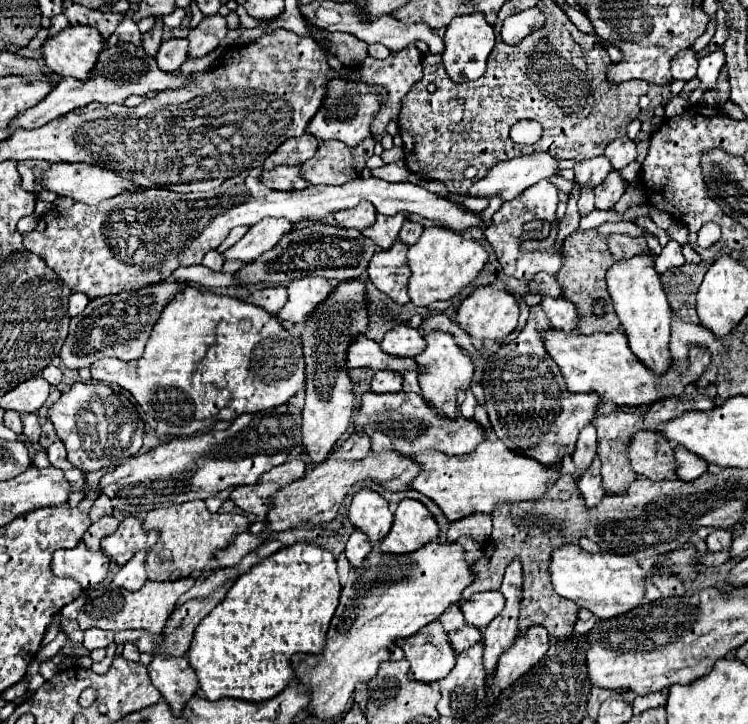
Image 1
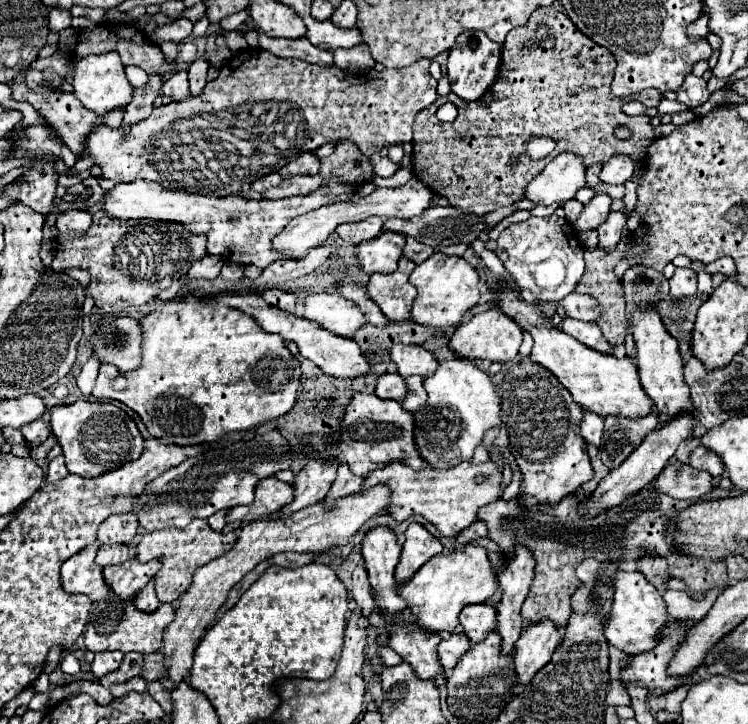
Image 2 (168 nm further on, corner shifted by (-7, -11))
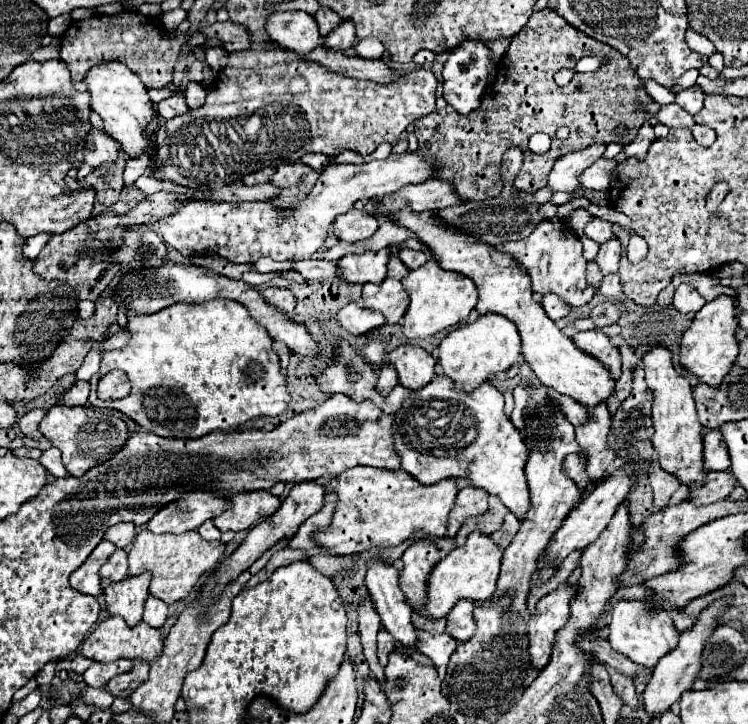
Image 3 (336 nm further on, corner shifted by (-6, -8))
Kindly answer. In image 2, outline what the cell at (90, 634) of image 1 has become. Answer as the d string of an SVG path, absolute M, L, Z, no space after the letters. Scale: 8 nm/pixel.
M97 652L91 664L91 672L95 674L95 678L101 678L103 674L117 670L121 664L121 658L123 658L123 652L101 652L101 654Z

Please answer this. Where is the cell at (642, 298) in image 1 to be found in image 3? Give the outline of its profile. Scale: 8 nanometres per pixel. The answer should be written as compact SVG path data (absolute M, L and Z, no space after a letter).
M664 347L650 349L650 353L646 353L642 357L642 363L644 363L644 371L646 371L648 389L654 395L652 445L658 451L660 467L666 473L674 475L686 487L704 485L706 473L704 473L704 459L702 459L702 425L698 423L690 383L682 375L676 373L676 369L672 367L672 353Z

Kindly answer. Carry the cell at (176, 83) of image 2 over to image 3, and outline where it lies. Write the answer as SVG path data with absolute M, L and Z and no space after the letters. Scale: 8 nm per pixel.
M174 93L172 97L168 97L166 101L160 101L160 103L156 105L156 109L158 109L160 117L164 117L164 119L172 119L172 117L184 115L184 113L188 111L184 97L180 97L178 93Z

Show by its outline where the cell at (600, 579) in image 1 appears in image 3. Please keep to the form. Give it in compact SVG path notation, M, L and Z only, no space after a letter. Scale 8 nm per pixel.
M620 601L612 609L612 623L608 641L614 651L630 657L634 663L654 669L658 659L676 649L680 633L676 631L668 611L650 609L648 601Z

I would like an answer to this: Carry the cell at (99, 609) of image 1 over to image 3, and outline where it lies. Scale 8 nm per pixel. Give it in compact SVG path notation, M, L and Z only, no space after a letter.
M106 617L104 621L100 621L92 629L92 633L88 635L88 639L84 641L84 645L80 649L82 657L92 659L92 661L100 661L100 663L110 663L116 659L142 659L142 661L152 663L160 653L162 653L160 629L152 629L144 621L130 629L122 617Z

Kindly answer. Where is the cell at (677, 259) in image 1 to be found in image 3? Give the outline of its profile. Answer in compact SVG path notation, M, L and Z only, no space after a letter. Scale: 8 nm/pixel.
M682 283L682 285L676 289L676 293L674 293L674 303L672 303L672 307L674 307L676 311L680 311L680 313L686 313L686 317L692 319L692 317L704 307L704 303L706 303L706 299L700 297L700 293L698 293L692 285Z

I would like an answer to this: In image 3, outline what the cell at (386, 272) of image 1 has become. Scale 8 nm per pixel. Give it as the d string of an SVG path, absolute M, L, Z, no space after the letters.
M394 255L388 261L386 279L380 285L366 283L362 289L364 307L376 309L386 317L386 323L398 323L408 309L408 293L402 287L402 279L408 275L408 267Z

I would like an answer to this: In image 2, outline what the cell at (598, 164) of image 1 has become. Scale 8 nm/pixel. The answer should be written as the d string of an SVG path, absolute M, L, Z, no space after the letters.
M599 192L595 194L595 198L591 198L583 212L579 214L579 218L573 222L573 228L577 232L583 232L583 230L593 230L597 228L601 222L605 222L607 214L609 214L609 208L611 208L611 198L605 194L605 192Z

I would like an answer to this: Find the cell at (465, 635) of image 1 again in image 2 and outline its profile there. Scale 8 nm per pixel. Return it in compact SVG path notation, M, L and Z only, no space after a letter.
M453 634L449 640L443 640L439 644L439 660L443 664L443 668L449 672L455 668L455 664L459 662L459 658L469 650L471 642L465 634Z

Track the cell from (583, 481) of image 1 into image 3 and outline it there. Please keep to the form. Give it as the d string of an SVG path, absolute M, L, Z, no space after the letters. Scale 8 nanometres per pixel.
M606 405L588 409L588 425L576 427L576 441L588 457L586 471L592 479L600 479L616 461L616 453L608 449L608 429L610 413Z

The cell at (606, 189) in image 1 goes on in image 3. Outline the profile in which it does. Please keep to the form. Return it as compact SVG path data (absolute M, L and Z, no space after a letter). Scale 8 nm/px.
M610 239L608 243L600 245L596 265L600 267L600 271L604 275L616 273L618 271L618 261L620 261L620 241L618 239Z

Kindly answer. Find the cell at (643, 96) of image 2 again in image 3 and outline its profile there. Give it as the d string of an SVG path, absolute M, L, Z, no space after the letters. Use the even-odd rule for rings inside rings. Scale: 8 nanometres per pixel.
M542 9L538 13L534 13L528 23L524 25L524 29L512 37L512 43L506 51L506 55L502 57L502 61L496 65L496 77L494 81L488 85L484 97L482 97L482 103L476 111L472 111L470 115L462 117L458 115L450 105L444 107L444 111L434 111L426 117L420 117L416 121L418 129L414 131L416 137L418 137L418 153L420 155L434 155L440 163L440 169L436 171L436 177L438 179L444 179L448 183L452 183L458 191L458 195L464 199L464 201L484 201L484 199L490 199L490 197L496 197L500 195L502 191L502 177L500 177L500 163L502 163L502 155L510 149L510 147L518 147L522 149L524 153L524 159L522 159L522 167L514 179L514 187L520 189L520 191L526 191L526 193L534 193L542 187L546 187L548 183L548 173L554 165L554 161L558 157L562 157L564 153L570 153L570 151L580 151L592 143L612 143L612 141L618 141L618 143L624 143L628 145L638 129L642 127L644 119L646 119L646 113L638 109L638 105L642 103L650 103L652 99L646 95L646 89L644 89L644 83L642 79L636 75L636 71L632 69L630 61L618 53L616 49L596 41L596 39L590 39L586 37L584 33L580 33L578 29L574 29L572 25L568 25L558 13L550 11L550 9ZM586 55L600 55L600 57L608 57L610 63L600 67L598 71L594 73L576 73L574 79L570 81L570 85L566 87L558 87L554 83L554 73L568 67L568 69L574 69L576 63L586 57ZM560 127L568 127L570 129L570 137L568 139L558 139L556 137L556 131ZM618 127L626 127L628 133L626 135L618 135L616 129ZM534 133L548 133L550 139L552 139L552 147L548 153L544 155L536 155L528 149L528 139L534 135Z

